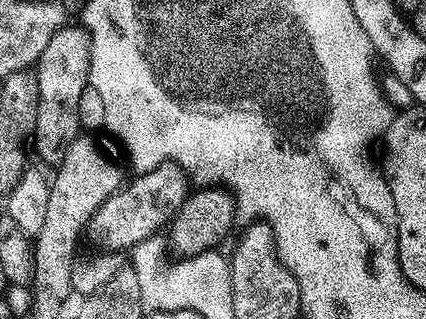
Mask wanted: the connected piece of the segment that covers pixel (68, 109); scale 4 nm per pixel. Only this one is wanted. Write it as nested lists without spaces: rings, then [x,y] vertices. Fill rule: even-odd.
[[[81,28],[59,29],[46,49],[37,59],[34,72],[38,79],[38,123],[34,134],[36,153],[45,161],[45,166],[59,166],[64,157],[64,150],[80,136],[82,126],[78,119],[78,99],[82,99],[82,91],[89,88],[88,79],[88,47],[89,38]]]

